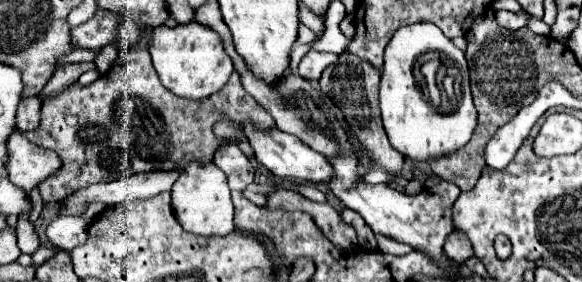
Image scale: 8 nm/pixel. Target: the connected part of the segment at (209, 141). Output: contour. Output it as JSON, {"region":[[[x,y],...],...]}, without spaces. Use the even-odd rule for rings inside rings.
{"region":[[[133,20],[129,22],[141,28],[137,43],[120,49],[111,70],[93,84],[79,86],[75,82],[59,96],[45,100],[41,108],[41,126],[33,132],[25,132],[25,138],[37,146],[55,150],[63,160],[63,168],[57,176],[47,178],[39,186],[45,202],[59,202],[71,192],[95,182],[111,182],[137,174],[137,162],[211,162],[217,148],[225,142],[239,144],[239,140],[245,138],[245,134],[217,138],[213,134],[213,124],[225,118],[231,118],[239,130],[243,130],[245,122],[265,132],[275,128],[275,120],[271,120],[255,98],[245,92],[239,72],[233,72],[219,92],[203,100],[187,100],[169,92],[151,66],[151,28],[135,24]],[[69,114],[77,116],[75,126],[67,124]]]}

